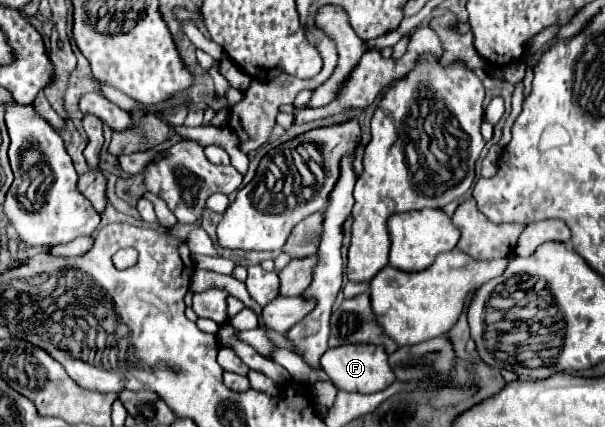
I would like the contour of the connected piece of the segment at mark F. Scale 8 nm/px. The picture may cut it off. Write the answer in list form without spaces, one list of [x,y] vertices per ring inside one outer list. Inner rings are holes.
[[[343,345],[343,347],[331,347],[321,357],[321,367],[329,375],[329,379],[345,389],[345,391],[357,391],[357,393],[377,393],[387,389],[393,381],[393,369],[389,367],[389,355],[381,345]]]

